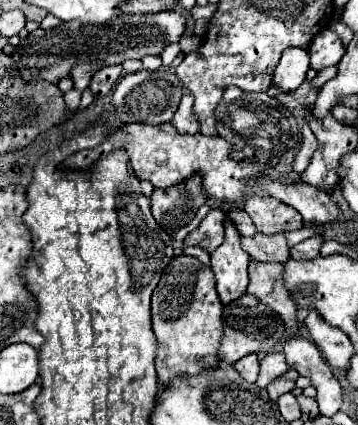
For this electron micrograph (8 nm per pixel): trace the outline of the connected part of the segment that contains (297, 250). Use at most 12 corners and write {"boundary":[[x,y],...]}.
{"boundary":[[321,237],[291,247],[293,259],[319,257]]}

